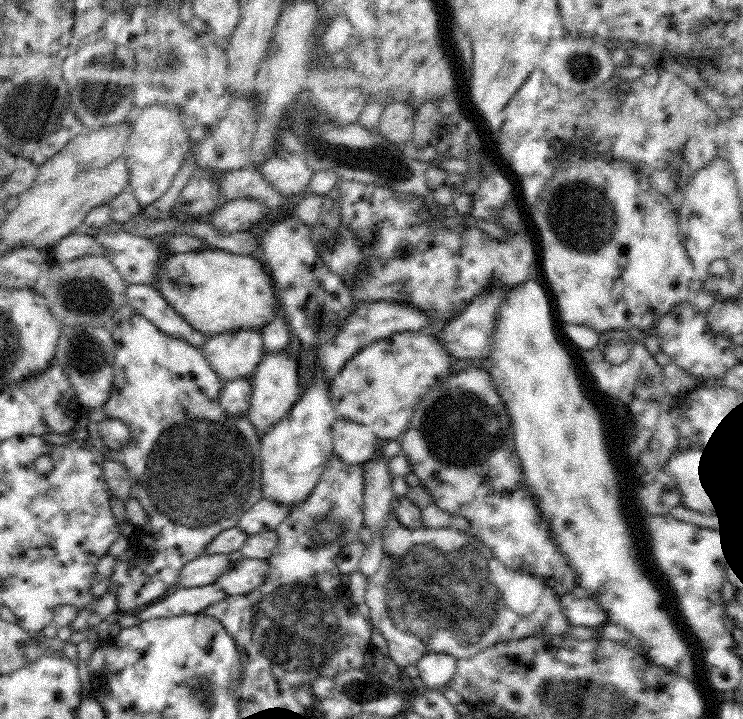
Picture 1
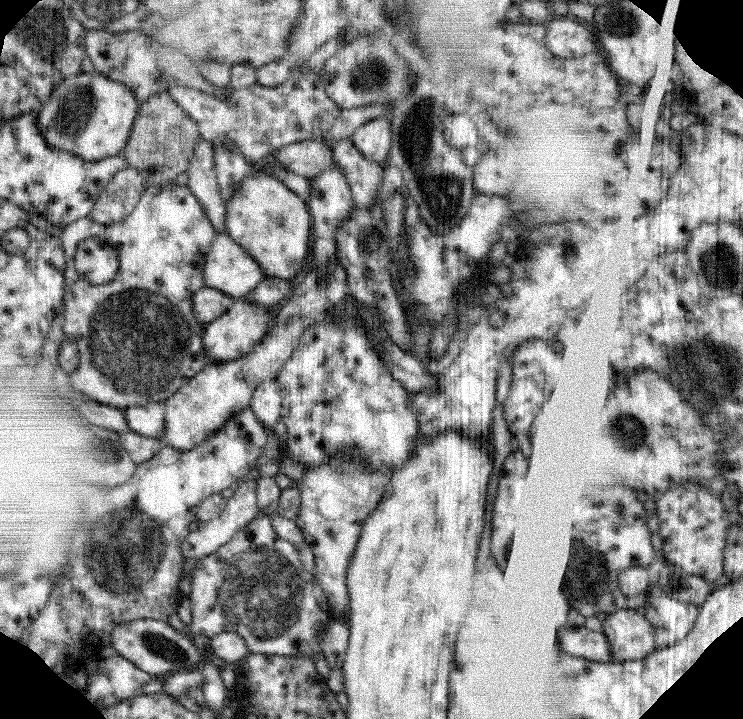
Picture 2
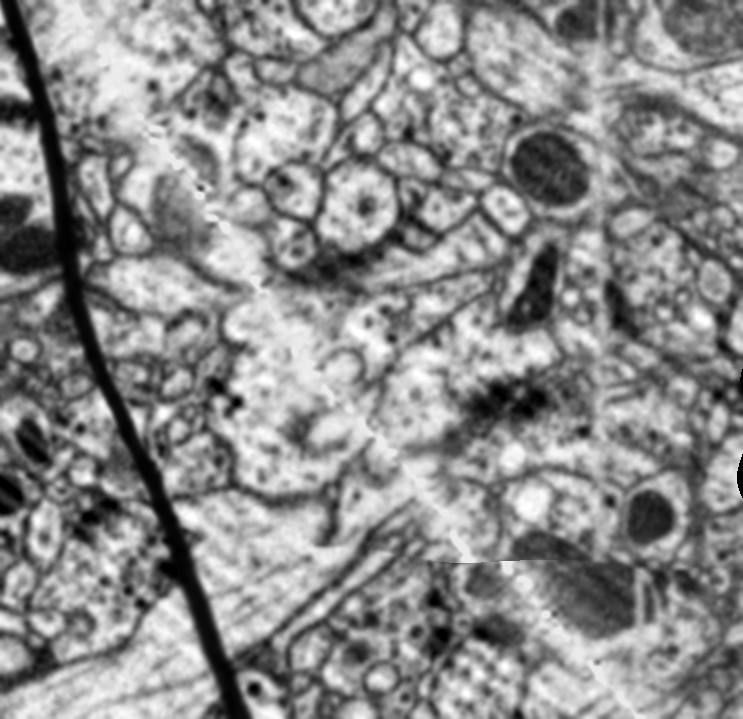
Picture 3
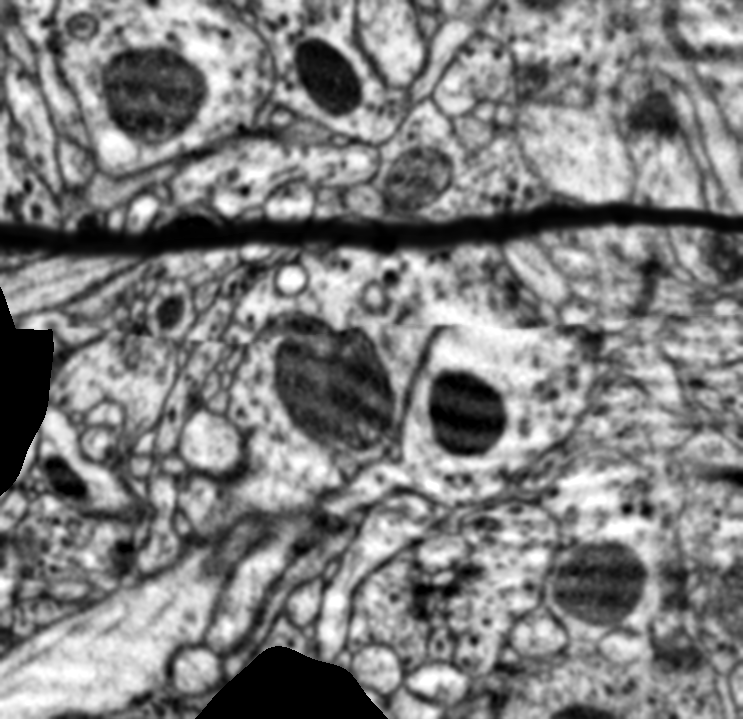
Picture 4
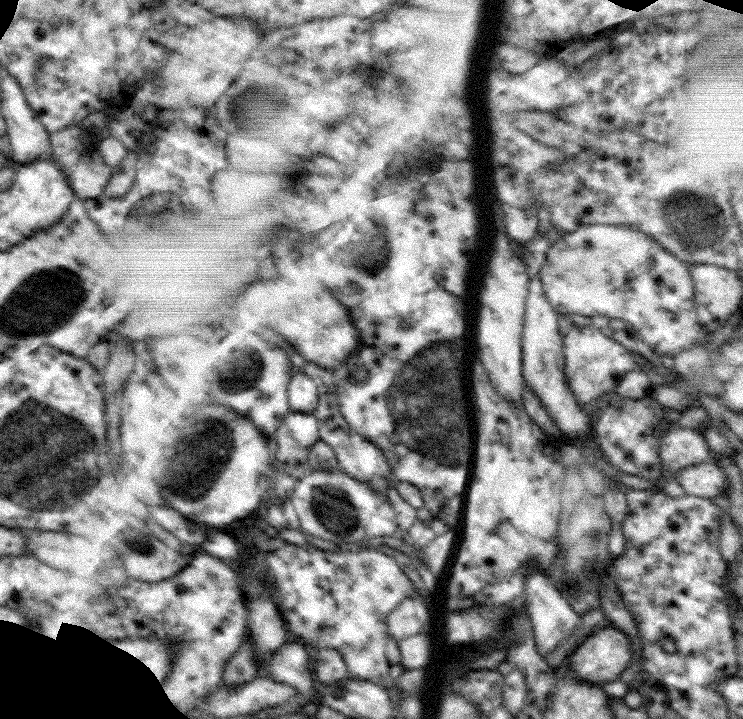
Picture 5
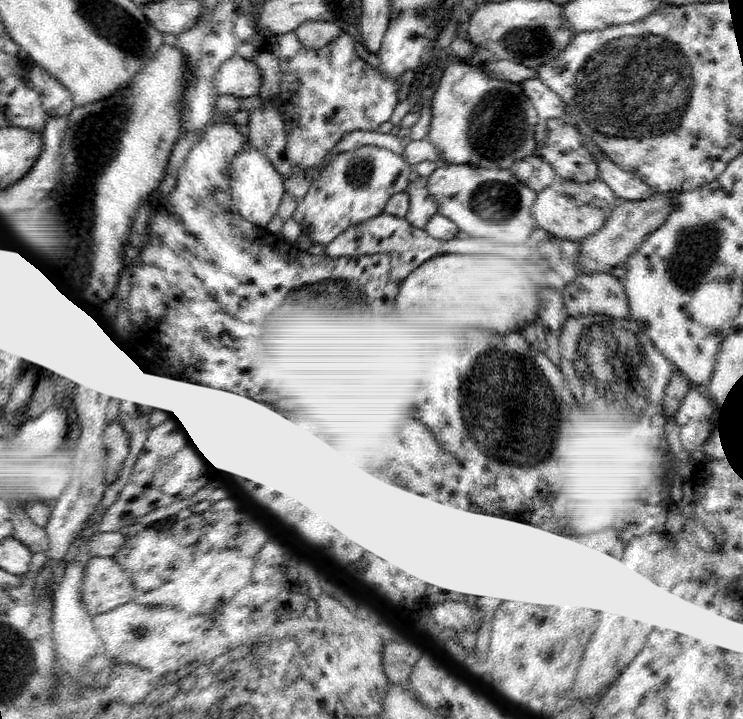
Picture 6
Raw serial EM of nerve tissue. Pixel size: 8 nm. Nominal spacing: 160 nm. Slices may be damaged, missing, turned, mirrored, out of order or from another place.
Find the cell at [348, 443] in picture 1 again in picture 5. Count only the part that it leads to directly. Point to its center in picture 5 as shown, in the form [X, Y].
[302, 392]

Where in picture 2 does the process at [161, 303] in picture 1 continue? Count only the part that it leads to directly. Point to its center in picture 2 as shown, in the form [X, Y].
[202, 184]

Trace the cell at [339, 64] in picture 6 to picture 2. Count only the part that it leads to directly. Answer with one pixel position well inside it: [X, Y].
[254, 584]

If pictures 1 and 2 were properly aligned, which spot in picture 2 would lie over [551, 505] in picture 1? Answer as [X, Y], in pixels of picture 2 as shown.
[378, 575]

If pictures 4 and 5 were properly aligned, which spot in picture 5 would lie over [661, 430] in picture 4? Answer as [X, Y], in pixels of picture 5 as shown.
[531, 118]

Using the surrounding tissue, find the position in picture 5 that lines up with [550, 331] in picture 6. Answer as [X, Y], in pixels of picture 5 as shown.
[245, 273]

